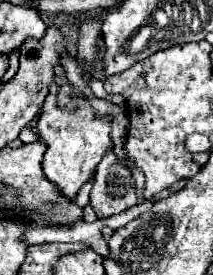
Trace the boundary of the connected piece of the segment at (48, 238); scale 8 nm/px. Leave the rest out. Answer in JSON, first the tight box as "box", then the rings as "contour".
{"box":[24,200,156,256],"contour":[[[144,200],[140,204],[136,204],[134,208],[130,208],[128,212],[118,214],[116,218],[97,219],[92,223],[79,222],[74,226],[48,226],[48,228],[30,228],[28,232],[24,232],[24,242],[26,244],[44,244],[44,242],[84,242],[88,244],[94,252],[106,256],[108,254],[108,246],[104,242],[101,229],[110,226],[112,230],[122,228],[128,220],[138,218],[140,214],[144,214],[148,208],[152,208],[156,202],[154,200]]]}

